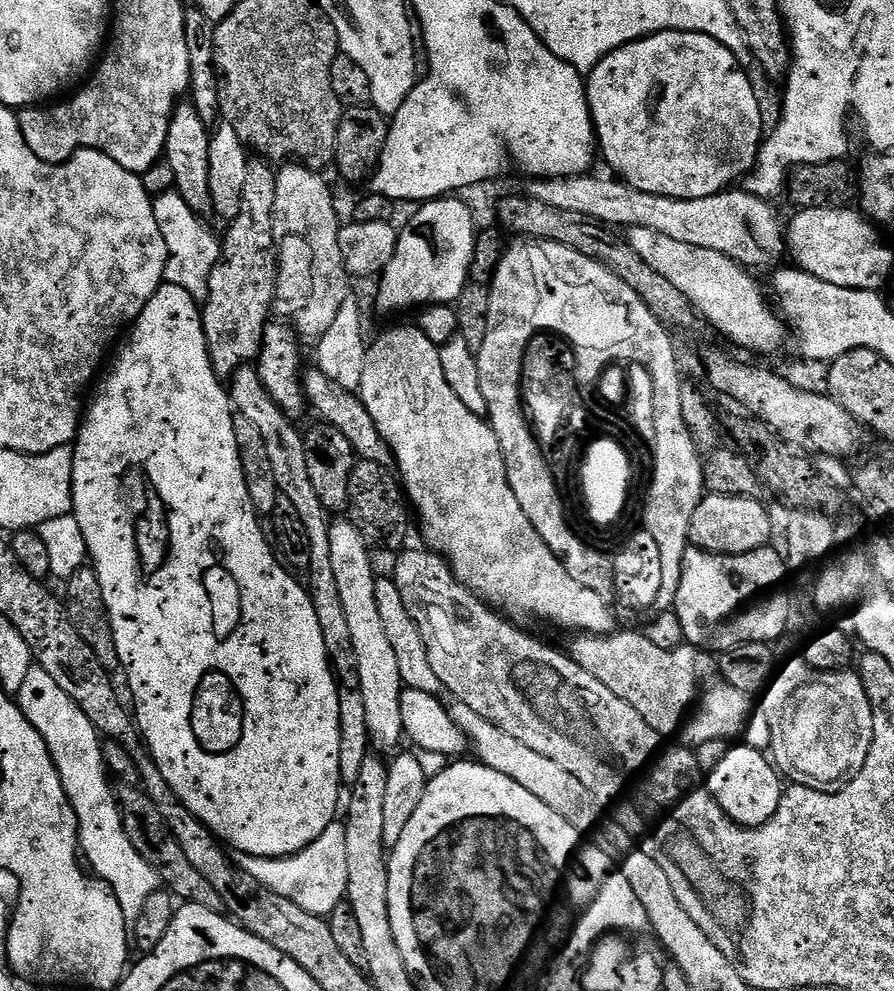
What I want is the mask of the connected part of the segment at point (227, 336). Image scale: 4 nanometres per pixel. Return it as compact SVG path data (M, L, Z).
M263 158L249 159L246 179L242 185L242 206L238 218L227 225L228 233L223 234L220 245L220 260L214 266L209 280L209 297L202 303L204 333L208 343L210 362L217 376L229 378L244 364L252 364L259 357L262 338L270 323L270 313L276 299L276 273L278 253L274 238L274 198L278 198L277 169Z

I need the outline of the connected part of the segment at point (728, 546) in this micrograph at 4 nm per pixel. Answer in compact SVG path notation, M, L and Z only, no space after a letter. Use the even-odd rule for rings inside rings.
M705 495L690 520L689 543L705 552L733 556L767 547L771 543L772 520L758 501L747 496Z

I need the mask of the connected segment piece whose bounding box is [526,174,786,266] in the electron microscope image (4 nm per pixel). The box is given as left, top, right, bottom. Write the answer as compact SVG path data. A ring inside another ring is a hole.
M593 174L583 176L558 176L555 178L536 178L526 189L527 195L533 196L538 202L546 202L546 206L558 206L558 210L570 210L570 214L582 214L593 222L605 226L621 224L624 230L629 228L645 228L658 230L658 234L666 234L674 238L674 242L686 242L690 246L702 246L702 250L718 250L718 254L726 254L731 260L745 266L752 264L775 265L781 255L786 252L786 228L780 224L780 216L775 212L773 205L767 200L758 198L754 194L743 190L725 190L714 194L710 198L694 198L693 200L679 200L666 198L658 194L646 194L646 190L638 190L634 186L625 184L619 178L599 180Z

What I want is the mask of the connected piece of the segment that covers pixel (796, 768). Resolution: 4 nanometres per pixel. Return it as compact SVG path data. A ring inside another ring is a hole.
M796 654L793 660L788 660L777 667L769 685L762 693L762 711L766 714L766 722L770 722L770 734L772 735L772 748L780 751L780 760L788 764L788 772L793 777L793 781L805 784L807 788L813 788L819 792L830 792L839 790L852 781L866 766L866 758L870 754L870 746L874 738L874 714L870 706L870 698L866 698L866 690L862 686L859 675L855 671L846 672L816 672L804 661L803 655Z

